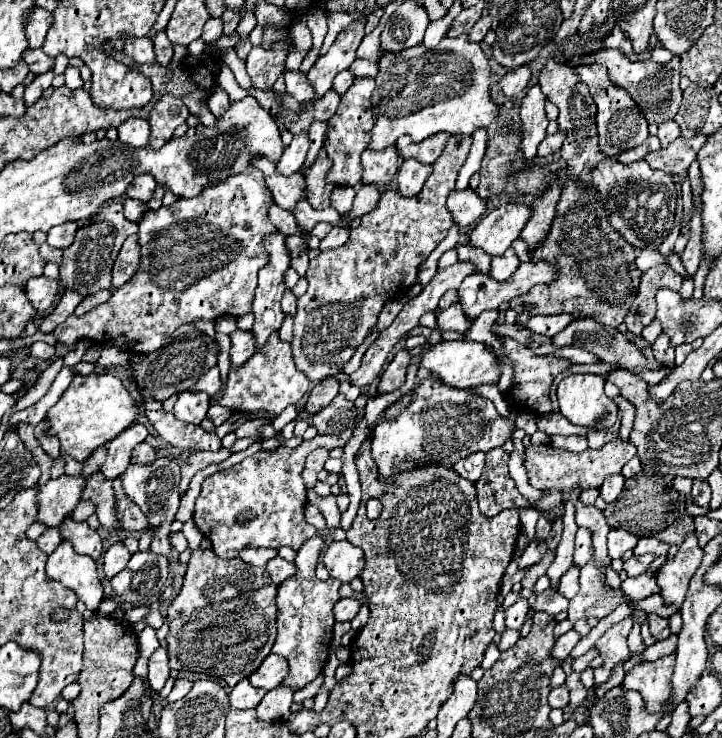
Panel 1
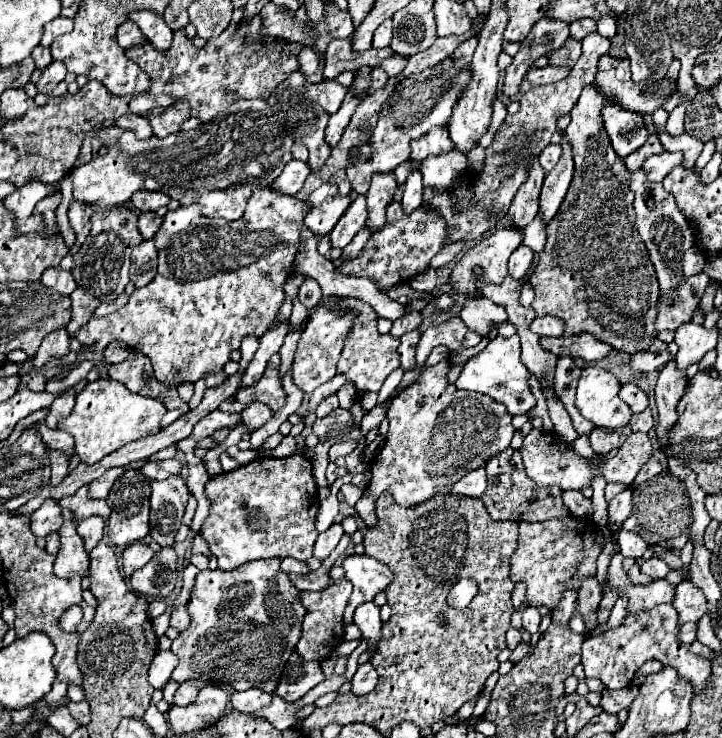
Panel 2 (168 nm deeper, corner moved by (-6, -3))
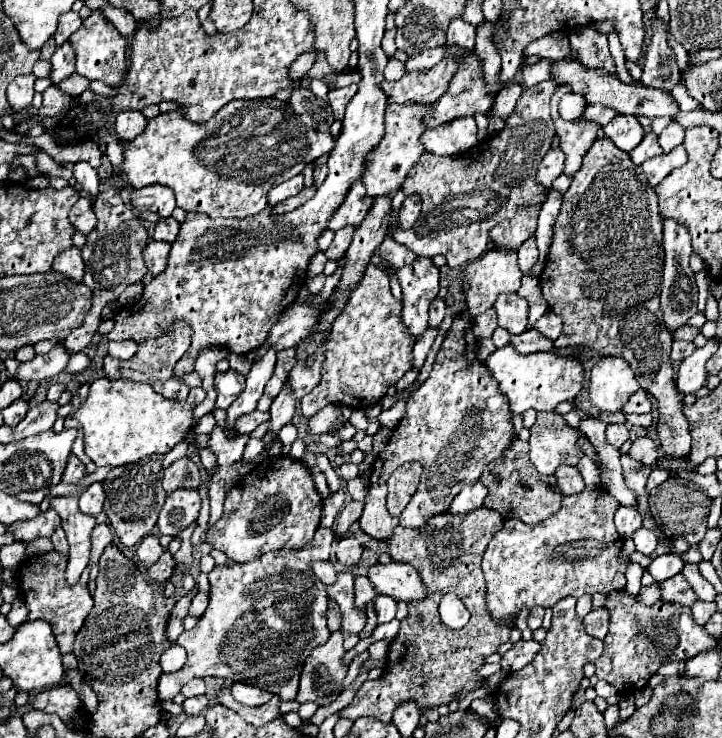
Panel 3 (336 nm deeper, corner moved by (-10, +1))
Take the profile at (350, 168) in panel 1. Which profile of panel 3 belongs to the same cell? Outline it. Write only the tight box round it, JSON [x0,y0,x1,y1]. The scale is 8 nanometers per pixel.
[385,59,405,81]

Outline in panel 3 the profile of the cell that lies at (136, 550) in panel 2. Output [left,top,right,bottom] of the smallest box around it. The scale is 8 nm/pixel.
[135,535,163,567]

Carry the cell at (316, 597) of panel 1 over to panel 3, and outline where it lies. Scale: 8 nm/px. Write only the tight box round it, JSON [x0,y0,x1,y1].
[335,501,363,539]

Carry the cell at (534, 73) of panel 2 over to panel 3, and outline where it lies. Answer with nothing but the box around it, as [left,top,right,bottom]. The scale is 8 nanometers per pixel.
[551,59,679,117]

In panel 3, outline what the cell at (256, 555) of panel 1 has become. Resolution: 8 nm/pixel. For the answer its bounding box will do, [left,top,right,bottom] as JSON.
[311,561,337,585]

